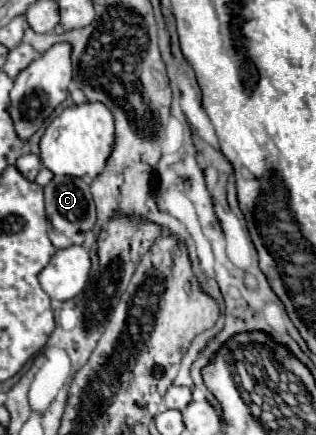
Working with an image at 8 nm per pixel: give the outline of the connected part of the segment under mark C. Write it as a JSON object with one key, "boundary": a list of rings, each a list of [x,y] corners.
{"boundary":[[[53,176],[45,186],[45,208],[51,226],[73,244],[83,244],[85,234],[95,226],[95,202],[81,178]]]}

